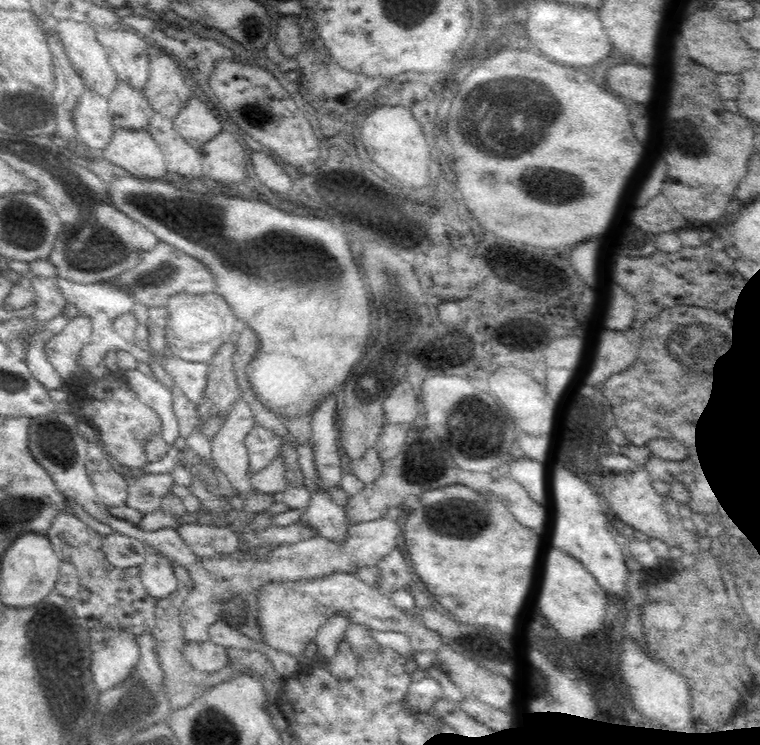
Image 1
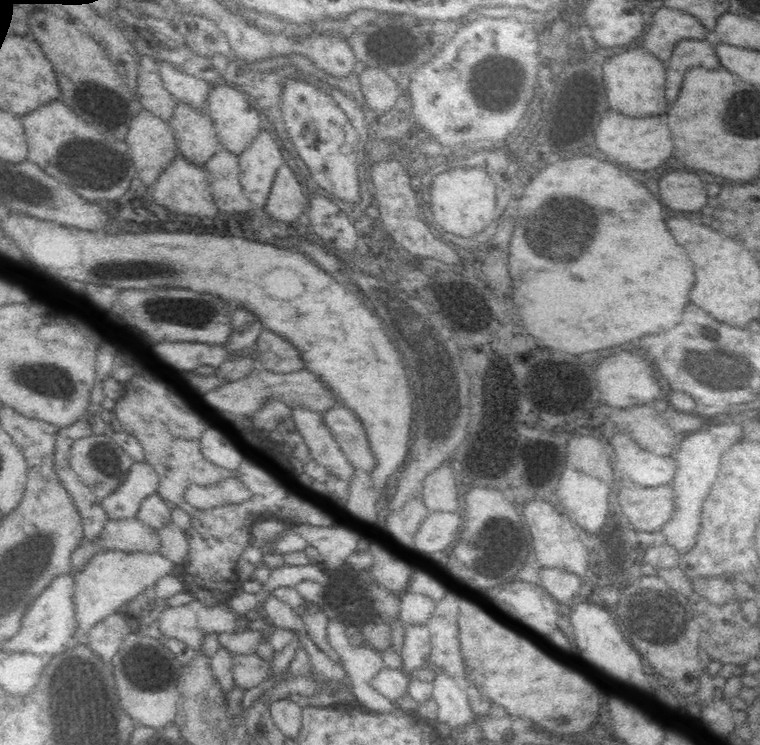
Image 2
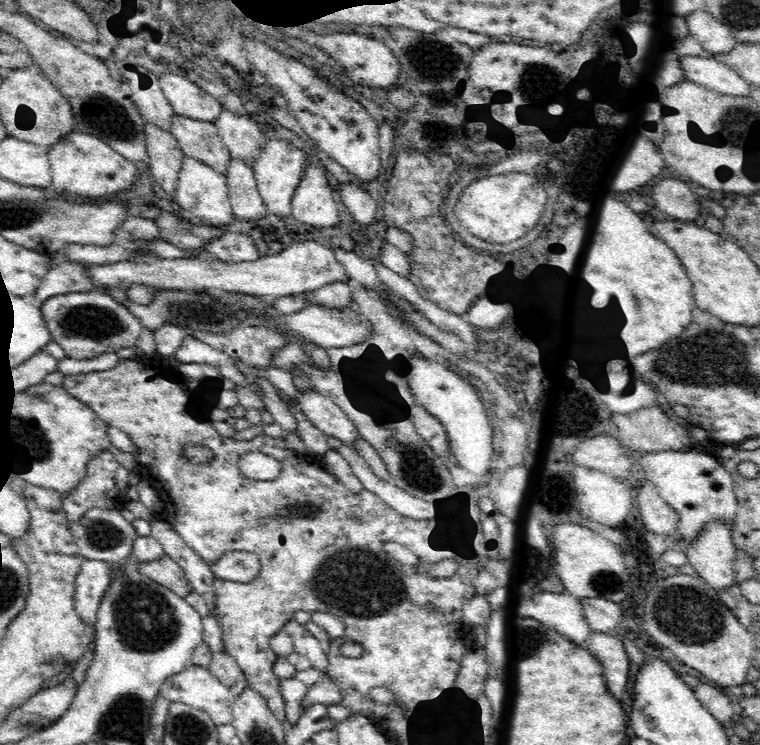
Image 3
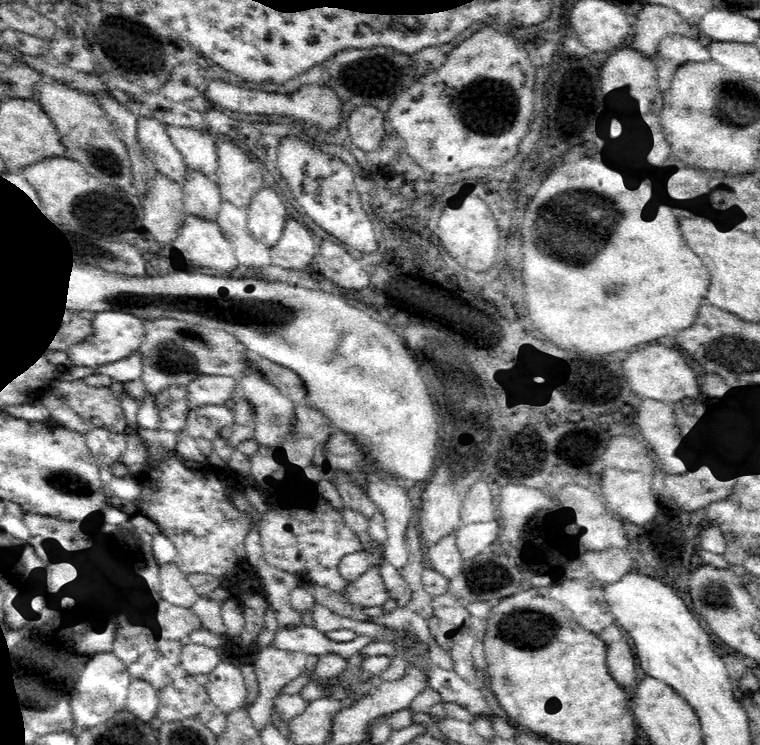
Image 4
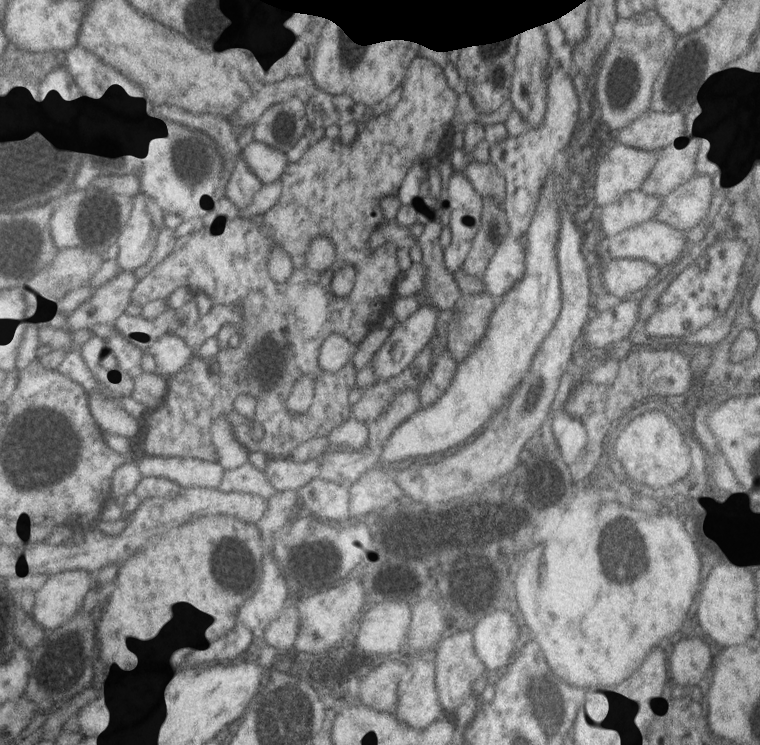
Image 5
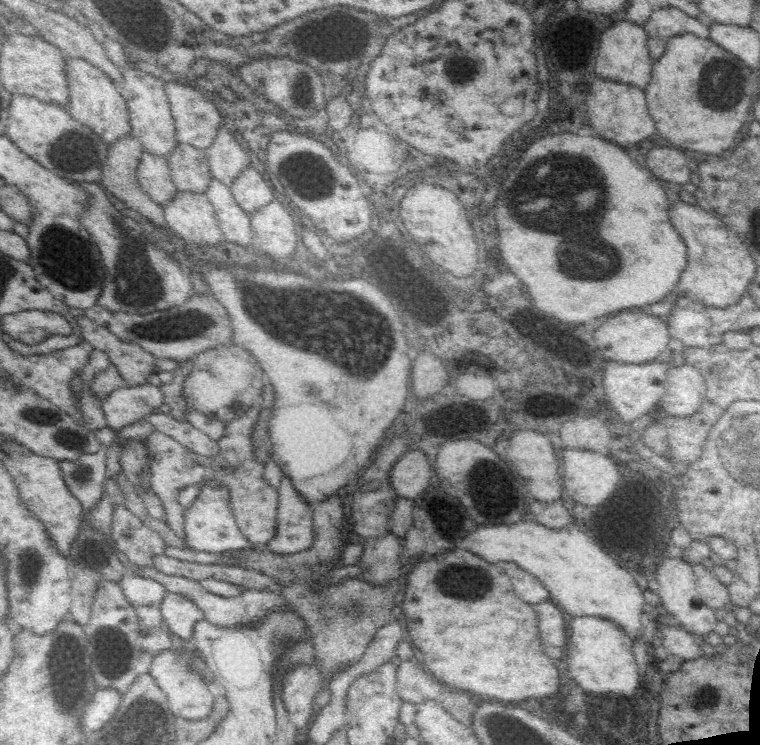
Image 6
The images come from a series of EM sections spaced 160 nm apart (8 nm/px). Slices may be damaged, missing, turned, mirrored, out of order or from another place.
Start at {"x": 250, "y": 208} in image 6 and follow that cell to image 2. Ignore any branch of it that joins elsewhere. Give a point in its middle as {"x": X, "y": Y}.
{"x": 259, "y": 164}

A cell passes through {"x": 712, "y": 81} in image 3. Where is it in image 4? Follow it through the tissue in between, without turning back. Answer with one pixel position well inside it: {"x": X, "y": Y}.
{"x": 744, "y": 58}

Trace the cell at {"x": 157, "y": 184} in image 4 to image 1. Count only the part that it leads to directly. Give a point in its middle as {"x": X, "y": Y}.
{"x": 92, "y": 117}

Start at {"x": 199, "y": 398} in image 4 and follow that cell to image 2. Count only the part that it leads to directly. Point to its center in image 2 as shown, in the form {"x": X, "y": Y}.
{"x": 185, "y": 357}

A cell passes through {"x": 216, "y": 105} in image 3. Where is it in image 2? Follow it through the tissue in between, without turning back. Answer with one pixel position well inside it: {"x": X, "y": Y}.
{"x": 184, "y": 89}

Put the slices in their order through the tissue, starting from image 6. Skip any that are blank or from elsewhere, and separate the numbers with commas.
6, 1, 4, 2, 5, 3

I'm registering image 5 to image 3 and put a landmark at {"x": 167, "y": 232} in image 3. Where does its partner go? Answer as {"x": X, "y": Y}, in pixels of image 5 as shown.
{"x": 591, "y": 132}

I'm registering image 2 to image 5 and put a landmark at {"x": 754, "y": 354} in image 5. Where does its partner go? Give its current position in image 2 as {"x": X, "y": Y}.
{"x": 387, "y": 69}

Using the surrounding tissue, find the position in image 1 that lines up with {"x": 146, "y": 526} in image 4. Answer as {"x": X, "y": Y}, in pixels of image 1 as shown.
{"x": 70, "y": 420}

